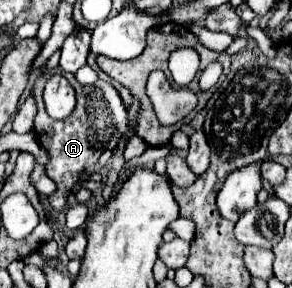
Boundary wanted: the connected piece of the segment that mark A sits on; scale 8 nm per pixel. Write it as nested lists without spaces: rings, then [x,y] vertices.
[[[55,67],[43,75],[37,77],[35,85],[33,85],[33,97],[37,106],[37,115],[35,115],[35,132],[39,143],[49,151],[51,159],[47,165],[47,175],[57,183],[57,191],[49,197],[51,205],[55,209],[61,209],[65,205],[65,197],[69,195],[73,183],[79,181],[79,177],[83,175],[83,171],[97,167],[99,155],[107,149],[115,149],[121,135],[125,133],[127,127],[127,117],[125,117],[125,107],[121,103],[121,97],[117,95],[115,87],[111,83],[105,81],[97,81],[95,85],[79,85],[73,73],[63,73],[63,77],[71,83],[71,87],[77,93],[77,107],[75,111],[63,119],[63,121],[55,121],[47,115],[43,102],[43,90],[45,81],[55,75],[55,73],[63,73],[61,67]]]

